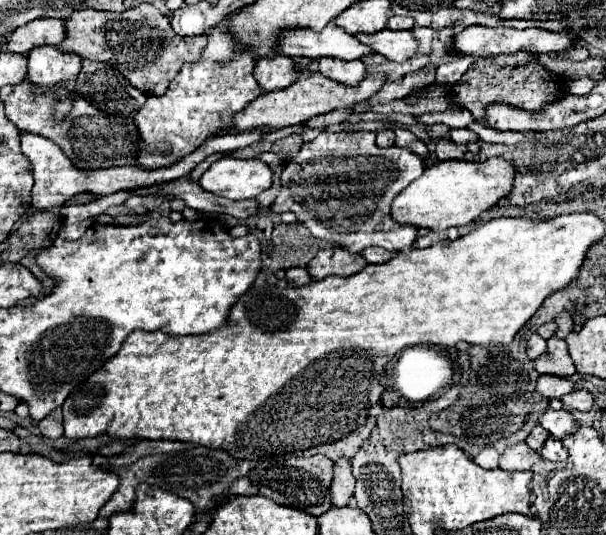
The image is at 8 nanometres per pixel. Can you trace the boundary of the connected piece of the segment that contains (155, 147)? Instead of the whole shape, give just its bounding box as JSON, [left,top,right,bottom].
[134,27,262,169]

